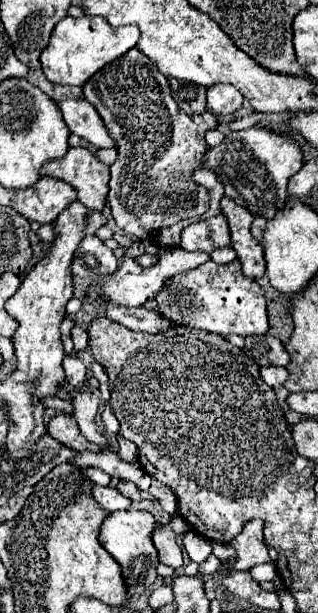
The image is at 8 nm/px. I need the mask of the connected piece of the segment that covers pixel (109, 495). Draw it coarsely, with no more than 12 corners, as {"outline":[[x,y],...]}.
{"outline":[[94,486],[96,502],[106,512],[128,510],[130,500],[112,486]]}

